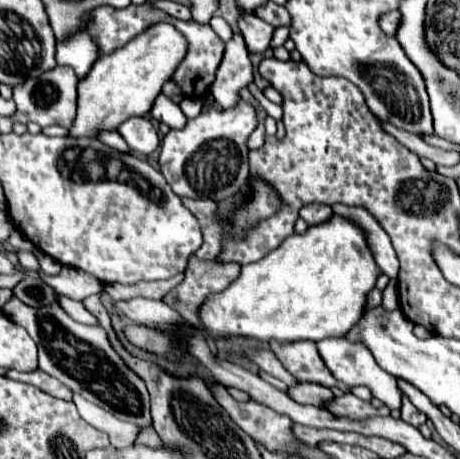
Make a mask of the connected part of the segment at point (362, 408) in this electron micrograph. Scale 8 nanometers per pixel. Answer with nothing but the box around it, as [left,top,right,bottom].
[321,394,389,420]

